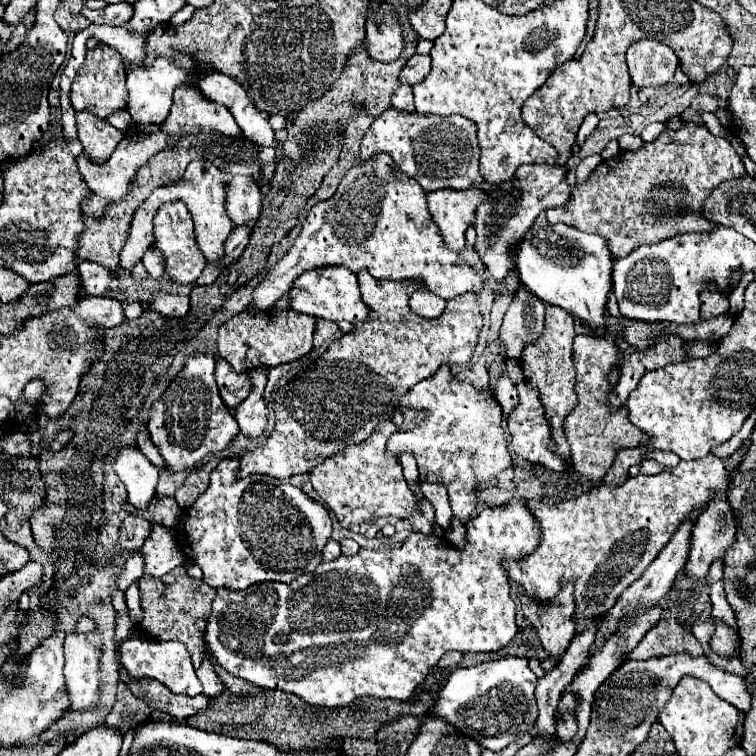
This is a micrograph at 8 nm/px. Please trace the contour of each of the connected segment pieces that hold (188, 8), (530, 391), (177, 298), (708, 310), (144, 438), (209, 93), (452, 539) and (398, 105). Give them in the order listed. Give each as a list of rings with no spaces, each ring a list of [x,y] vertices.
[[[186,4],[178,13],[174,13],[174,17],[169,20],[169,24],[174,25],[174,27],[176,27],[176,25],[182,25],[182,23],[188,21],[188,19],[192,17],[192,13],[194,13],[194,7],[190,4]]]
[[[524,381],[518,385],[518,395],[520,395],[520,405],[508,415],[508,429],[512,435],[512,451],[520,457],[526,457],[526,461],[530,461],[530,463],[540,463],[542,467],[552,469],[552,471],[564,471],[566,463],[556,453],[548,451],[550,427],[548,427],[548,421],[544,419],[544,407],[538,401],[538,389]]]
[[[158,293],[154,303],[150,305],[150,309],[160,315],[166,315],[166,317],[184,317],[190,309],[190,299],[186,295]]]
[[[704,291],[700,295],[700,301],[702,301],[702,309],[700,309],[702,319],[712,319],[716,315],[728,313],[728,297],[726,295]]]
[[[142,430],[138,433],[137,443],[141,453],[144,454],[157,469],[160,469],[162,473],[164,473],[164,471],[170,473],[168,469],[164,469],[164,460],[159,454],[157,447],[152,443],[148,430]]]
[[[210,71],[198,81],[198,87],[202,89],[202,93],[206,93],[206,97],[214,99],[216,103],[222,103],[234,115],[242,133],[250,137],[260,149],[278,147],[278,143],[274,141],[274,131],[268,123],[270,115],[256,109],[254,101],[250,101],[248,93],[242,89],[242,85],[238,85],[238,81],[226,77],[224,73]]]
[[[456,517],[452,520],[451,529],[445,532],[445,539],[451,545],[462,548],[466,545],[466,528]]]
[[[398,85],[398,89],[392,95],[392,107],[400,111],[414,111],[414,101],[412,101],[412,87],[410,85]]]

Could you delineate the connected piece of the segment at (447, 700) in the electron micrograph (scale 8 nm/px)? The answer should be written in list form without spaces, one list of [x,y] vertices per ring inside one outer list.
[[[502,657],[468,669],[456,669],[442,687],[440,697],[430,711],[444,717],[464,735],[476,739],[484,749],[500,751],[512,743],[518,733],[530,731],[538,717],[534,685],[538,677],[528,667],[526,657]]]

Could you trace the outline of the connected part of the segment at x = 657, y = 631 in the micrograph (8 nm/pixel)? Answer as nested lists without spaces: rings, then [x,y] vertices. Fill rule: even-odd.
[[[660,619],[654,629],[650,629],[644,639],[638,643],[638,647],[630,653],[630,659],[652,659],[652,657],[664,657],[672,653],[690,653],[692,657],[704,655],[702,645],[698,645],[698,639],[682,627],[678,619]]]

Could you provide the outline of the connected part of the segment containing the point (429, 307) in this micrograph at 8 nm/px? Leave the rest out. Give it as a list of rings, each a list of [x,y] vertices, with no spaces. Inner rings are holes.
[[[420,289],[410,297],[410,307],[414,313],[418,313],[420,317],[440,317],[446,309],[446,301],[442,301],[440,297],[428,299],[428,289]]]

